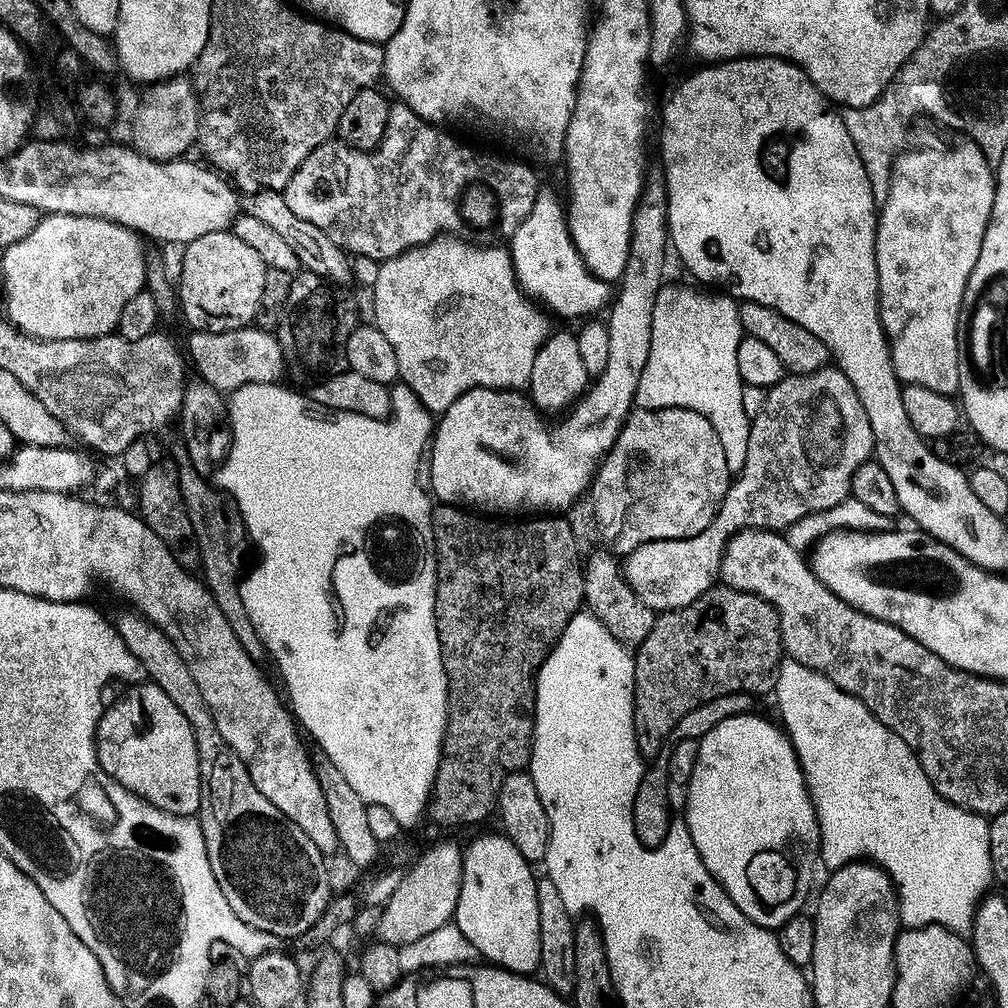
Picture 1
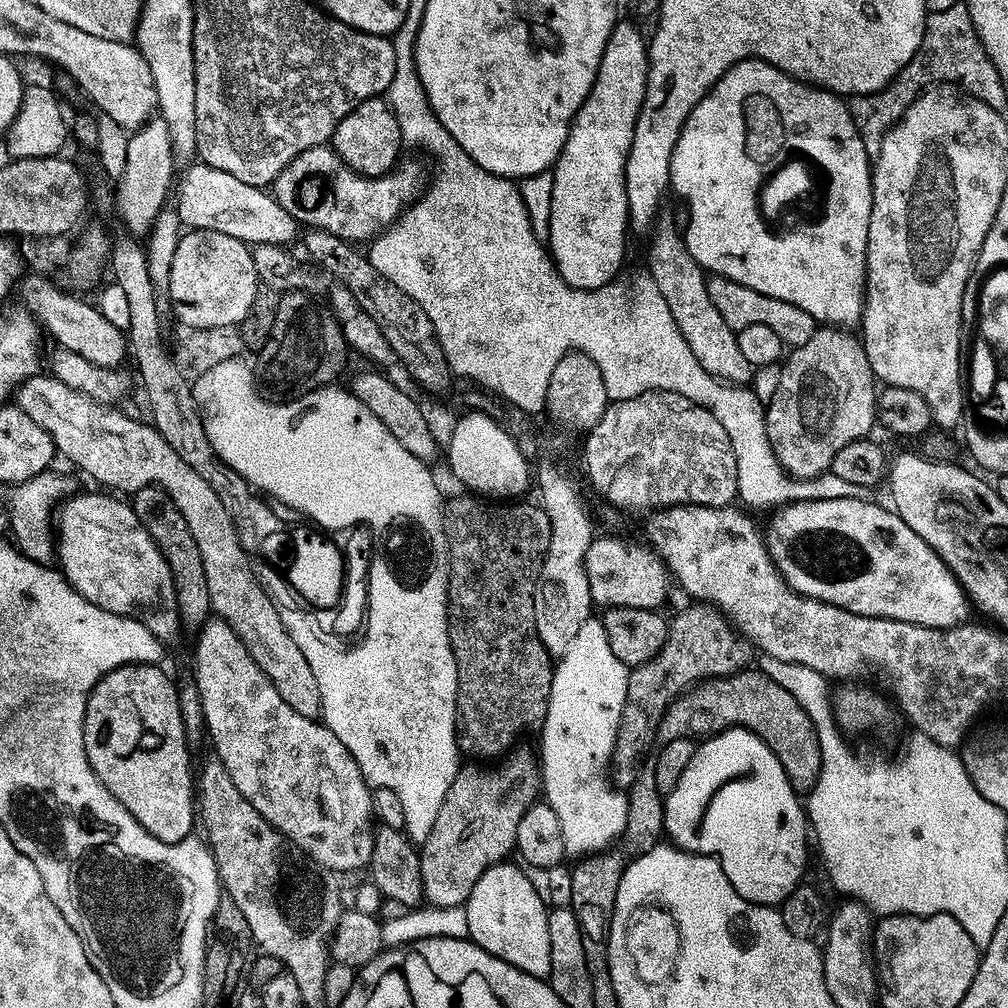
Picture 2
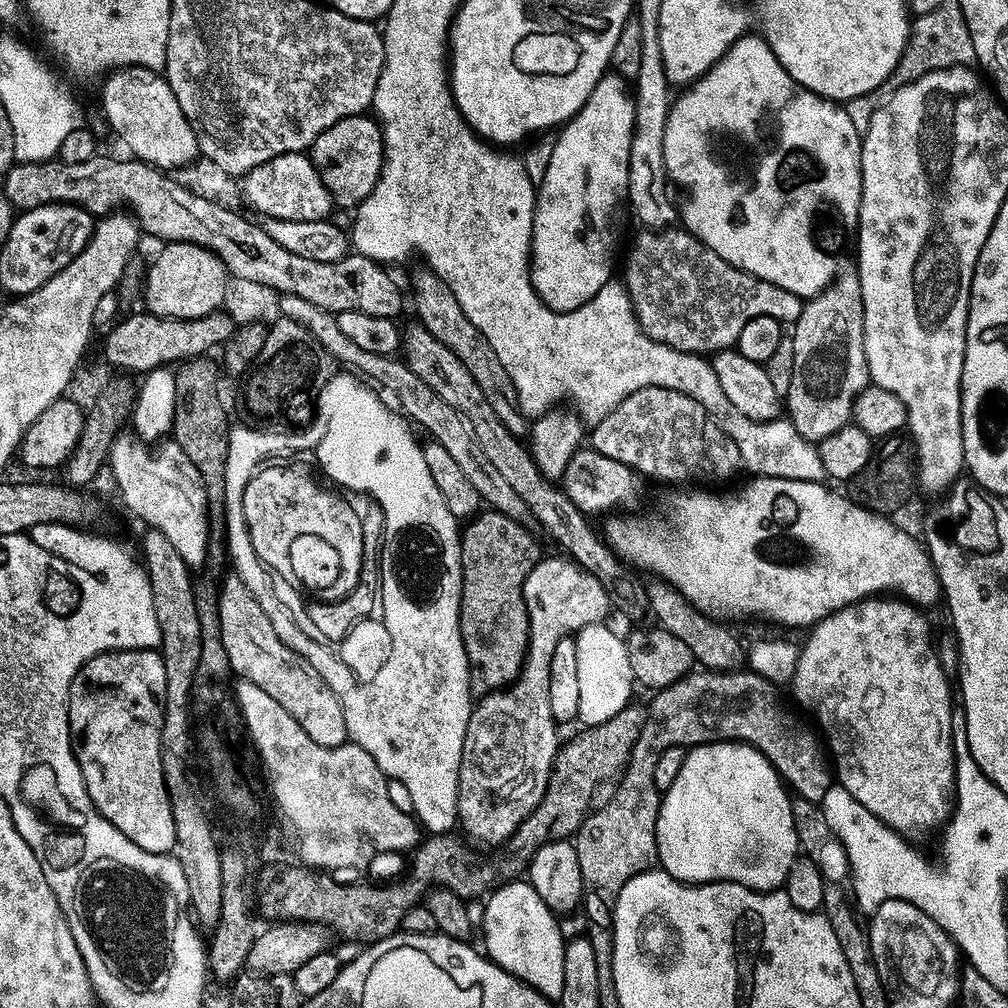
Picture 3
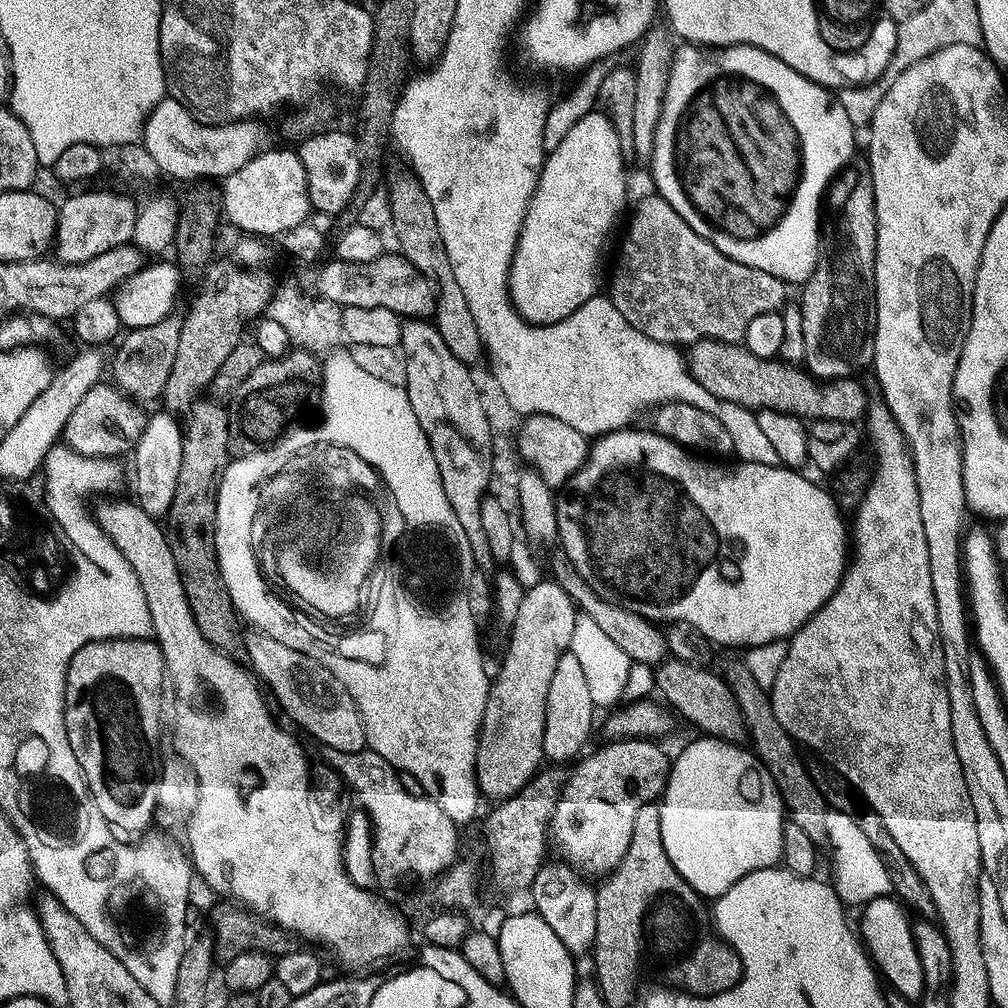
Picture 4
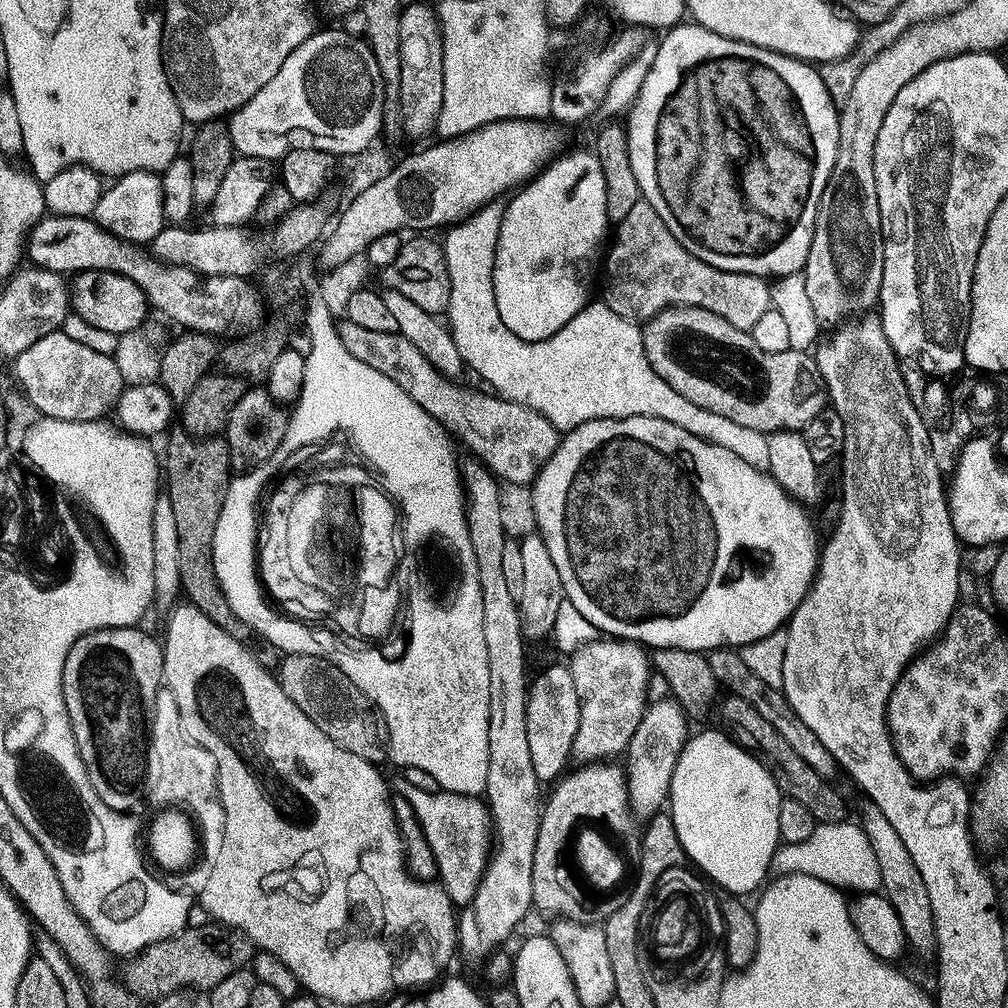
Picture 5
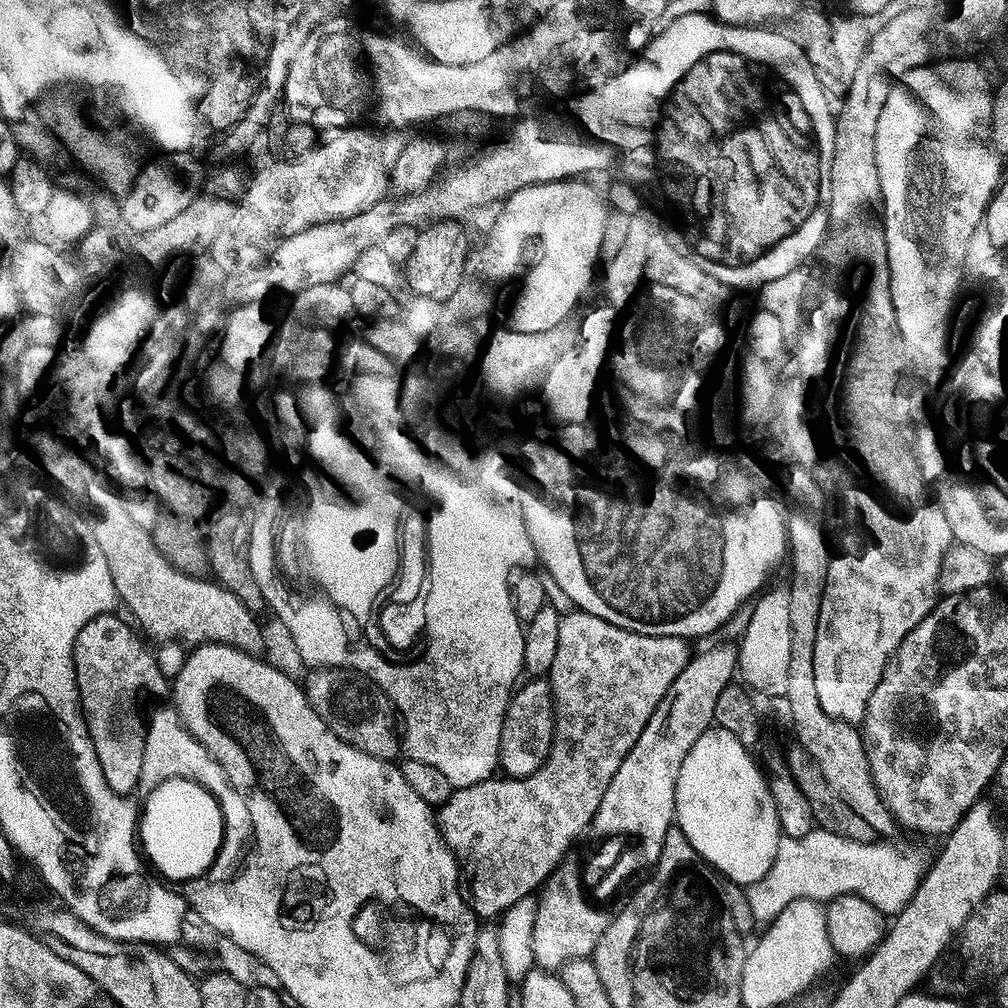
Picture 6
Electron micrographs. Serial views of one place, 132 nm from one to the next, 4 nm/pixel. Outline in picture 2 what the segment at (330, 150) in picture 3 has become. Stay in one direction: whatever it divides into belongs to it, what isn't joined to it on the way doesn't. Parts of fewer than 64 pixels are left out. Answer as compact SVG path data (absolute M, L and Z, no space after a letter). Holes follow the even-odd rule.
M384 98L367 100L350 110L350 114L338 122L330 141L330 147L338 154L338 158L342 158L350 170L363 176L384 176L392 171L401 159L400 148L403 144L400 120L394 118L392 107Z

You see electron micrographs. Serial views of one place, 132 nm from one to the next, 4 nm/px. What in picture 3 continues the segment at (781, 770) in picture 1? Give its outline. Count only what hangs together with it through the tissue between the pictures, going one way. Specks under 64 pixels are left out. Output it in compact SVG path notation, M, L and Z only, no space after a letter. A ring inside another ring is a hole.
M709 742L698 744L689 747L685 751L684 759L688 761L688 768L700 768L700 776L704 776L704 780L716 780L716 784L712 784L712 804L716 804L716 808L720 808L720 820L736 820L736 824L732 824L732 828L704 828L704 820L672 820L672 816L668 816L668 804L665 804L661 799L660 817L656 823L656 854L659 867L663 871L669 872L672 877L682 884L707 884L712 881L712 872L716 872L716 860L720 860L720 864L732 864L732 856L772 856L772 860L760 860L760 864L764 864L765 878L762 891L771 892L783 889L787 872L790 870L791 863L794 862L801 851L801 847L800 837L796 835L796 827L792 821L792 800L779 775L773 771L772 763L766 760L757 748L743 742Z

